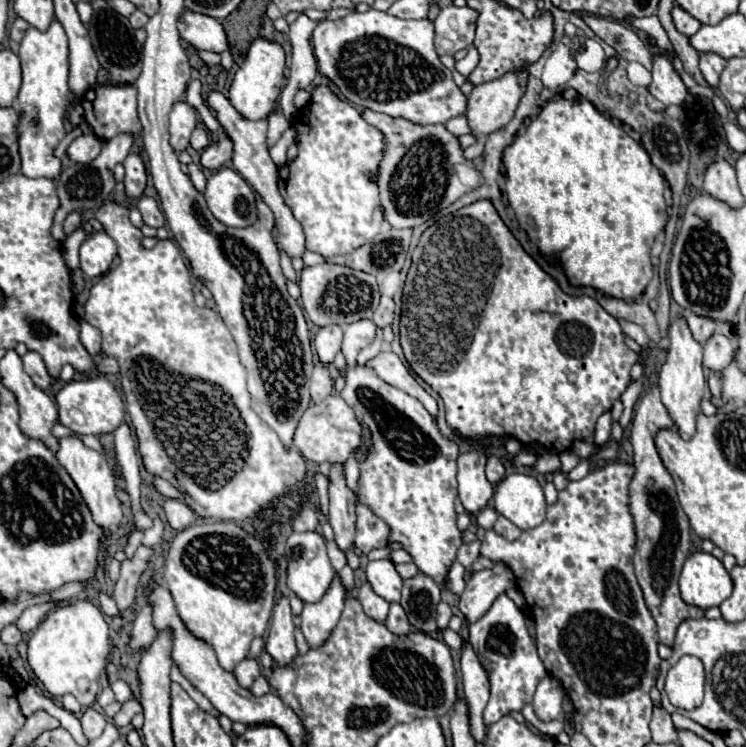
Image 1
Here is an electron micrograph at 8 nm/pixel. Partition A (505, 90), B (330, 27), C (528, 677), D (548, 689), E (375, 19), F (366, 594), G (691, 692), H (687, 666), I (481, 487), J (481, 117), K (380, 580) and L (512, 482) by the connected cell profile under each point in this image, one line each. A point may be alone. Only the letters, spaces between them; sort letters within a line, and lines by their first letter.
A J
B E
C
D
F
G H
I
K
L

